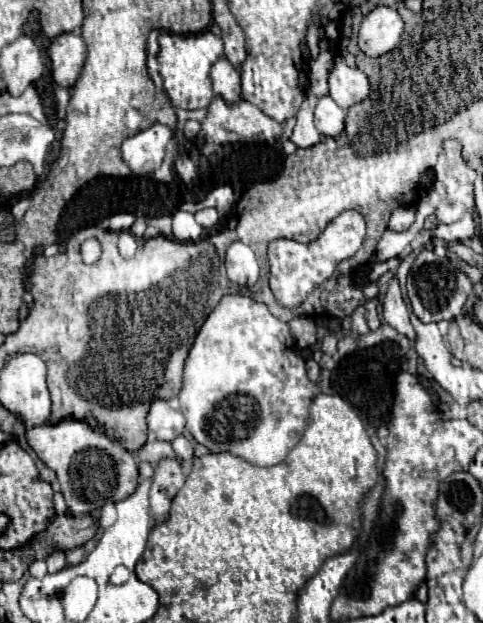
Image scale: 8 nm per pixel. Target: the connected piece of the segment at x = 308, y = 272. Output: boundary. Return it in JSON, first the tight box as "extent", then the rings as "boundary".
{"extent":[268,211,366,308],"boundary":[[[344,211],[320,233],[312,243],[298,243],[290,239],[276,239],[268,245],[270,265],[269,285],[277,301],[286,308],[301,305],[318,285],[322,285],[338,267],[340,261],[350,259],[362,247],[366,237],[366,221],[358,211]]]}

